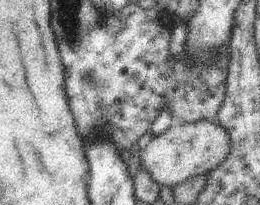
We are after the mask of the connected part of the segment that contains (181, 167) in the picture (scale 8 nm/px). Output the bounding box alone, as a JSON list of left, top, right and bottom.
[141,119,233,188]

